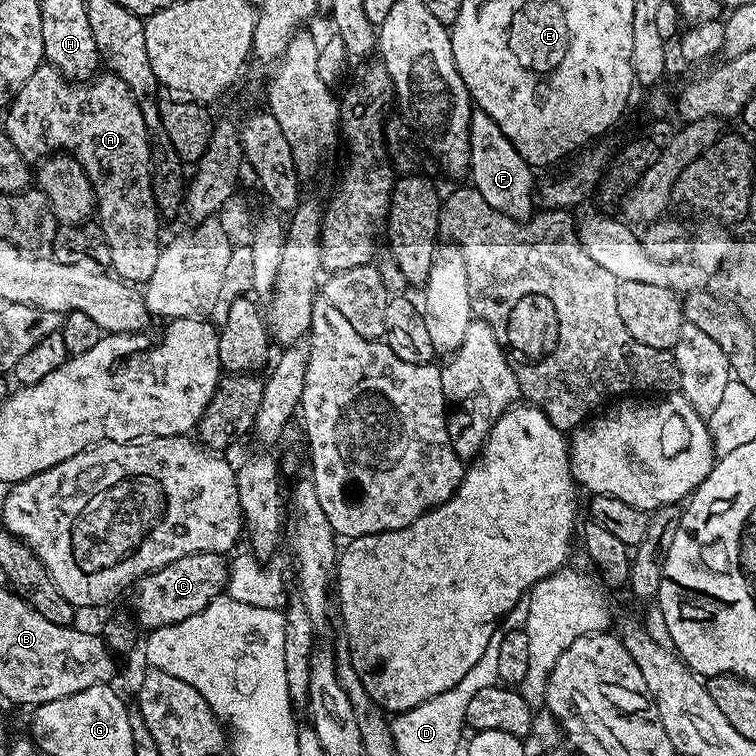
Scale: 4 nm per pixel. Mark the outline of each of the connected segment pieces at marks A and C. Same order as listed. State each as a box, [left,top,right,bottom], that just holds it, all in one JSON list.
[[3,62,162,282],[131,552,229,630]]

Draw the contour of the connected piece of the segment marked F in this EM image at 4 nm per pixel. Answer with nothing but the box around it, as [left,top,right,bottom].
[468,111,534,221]

